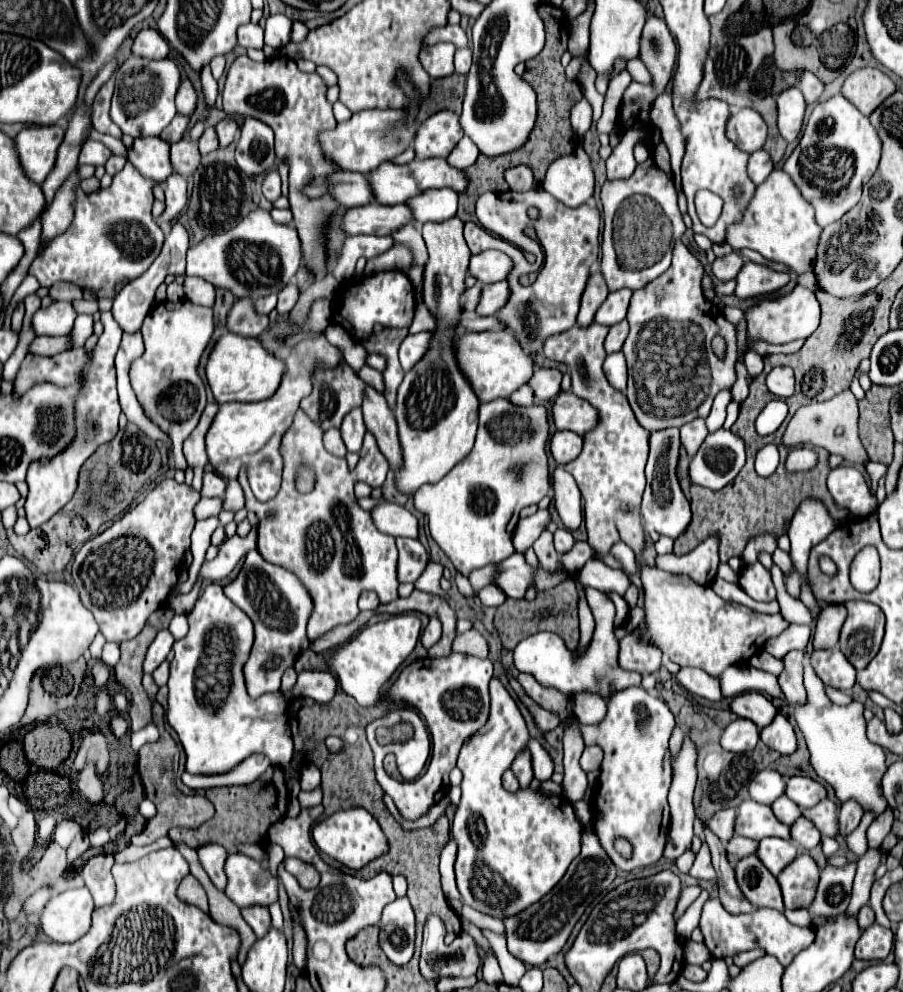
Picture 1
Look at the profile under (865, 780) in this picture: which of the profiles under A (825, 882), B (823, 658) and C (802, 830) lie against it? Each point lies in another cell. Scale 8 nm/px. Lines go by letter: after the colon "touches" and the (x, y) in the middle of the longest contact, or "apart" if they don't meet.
A: apart
B: touches (816, 673)
C: apart

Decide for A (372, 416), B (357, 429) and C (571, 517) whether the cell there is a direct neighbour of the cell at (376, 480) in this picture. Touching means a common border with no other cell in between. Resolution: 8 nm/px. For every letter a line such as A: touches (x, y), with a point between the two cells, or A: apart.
A: touches (379, 448)
B: touches (361, 442)
C: apart

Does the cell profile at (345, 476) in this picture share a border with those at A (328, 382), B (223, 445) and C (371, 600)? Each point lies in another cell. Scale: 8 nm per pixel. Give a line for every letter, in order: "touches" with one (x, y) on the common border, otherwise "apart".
A: touches (311, 420)
B: touches (282, 467)
C: touches (358, 600)

